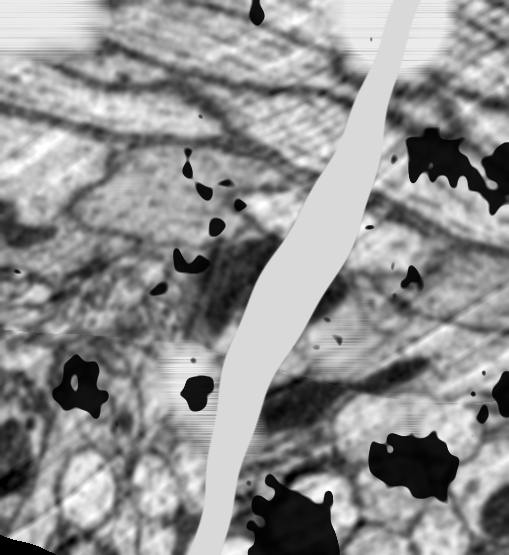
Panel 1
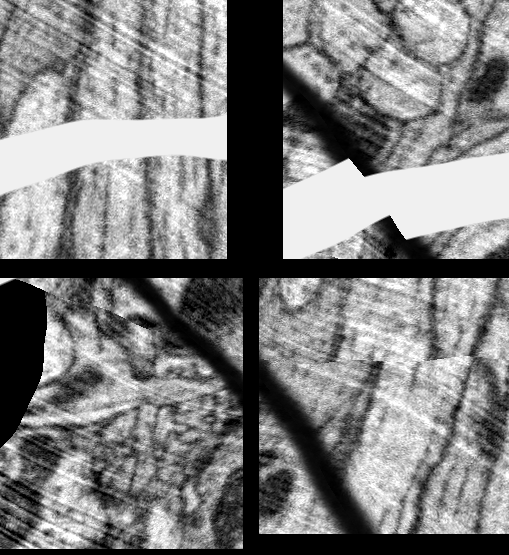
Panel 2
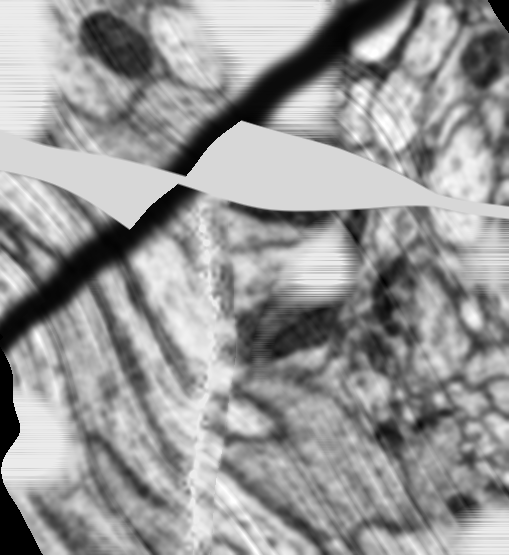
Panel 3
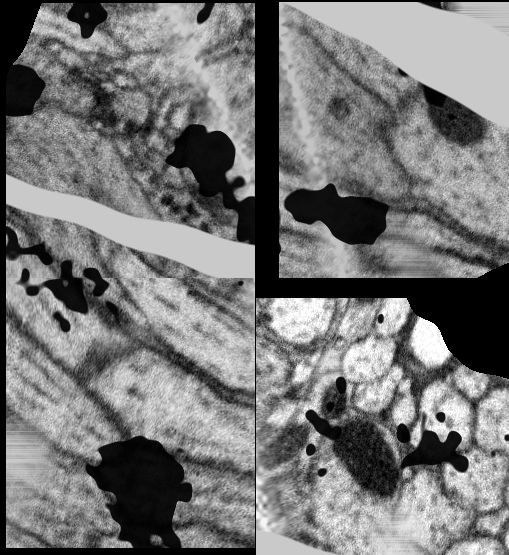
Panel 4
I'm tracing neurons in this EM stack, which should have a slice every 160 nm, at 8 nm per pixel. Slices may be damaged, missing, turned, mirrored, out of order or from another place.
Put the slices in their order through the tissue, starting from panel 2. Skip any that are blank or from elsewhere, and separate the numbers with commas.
2, 1, 3, 4

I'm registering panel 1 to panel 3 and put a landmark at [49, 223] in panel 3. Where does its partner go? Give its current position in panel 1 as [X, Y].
[508, 218]

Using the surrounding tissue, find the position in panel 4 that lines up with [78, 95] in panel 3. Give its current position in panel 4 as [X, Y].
[434, 180]

